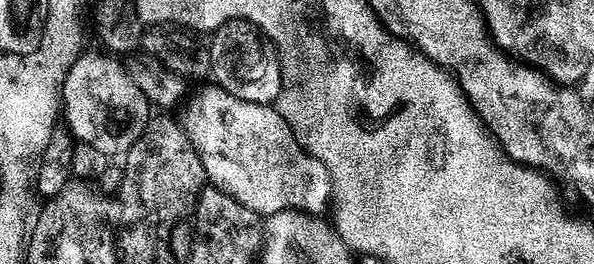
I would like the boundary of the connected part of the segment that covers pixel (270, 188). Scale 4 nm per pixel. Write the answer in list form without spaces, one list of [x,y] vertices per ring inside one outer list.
[[[216,84],[208,85],[190,96],[179,119],[181,130],[201,162],[203,174],[209,177],[208,185],[231,196],[257,216],[284,210],[324,215],[331,202],[327,176],[315,159],[290,145],[276,109],[269,104],[260,106],[239,100]]]

